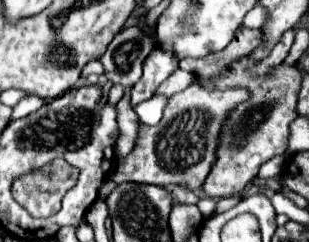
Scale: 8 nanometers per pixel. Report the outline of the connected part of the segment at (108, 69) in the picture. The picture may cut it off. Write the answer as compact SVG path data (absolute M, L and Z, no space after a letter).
M140 26L120 30L100 58L106 78L124 88L134 86L142 76L142 62L154 46L154 38Z

